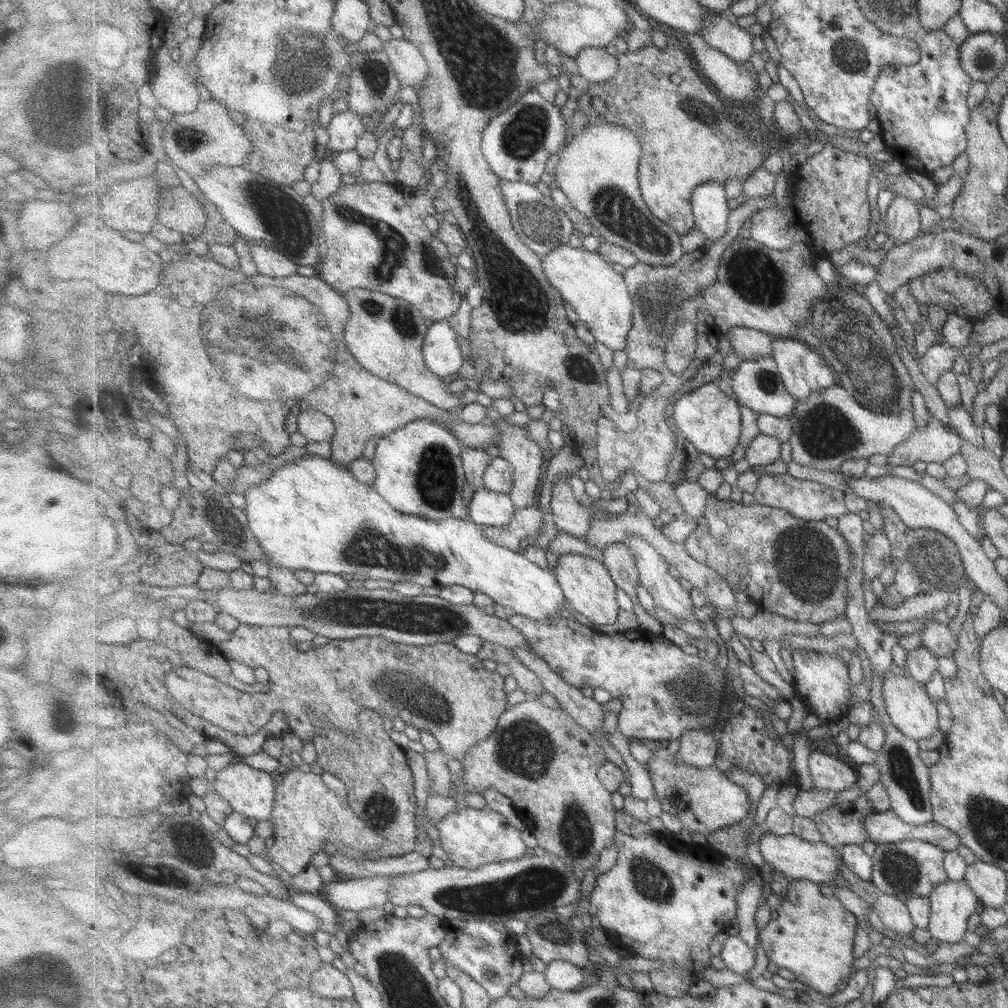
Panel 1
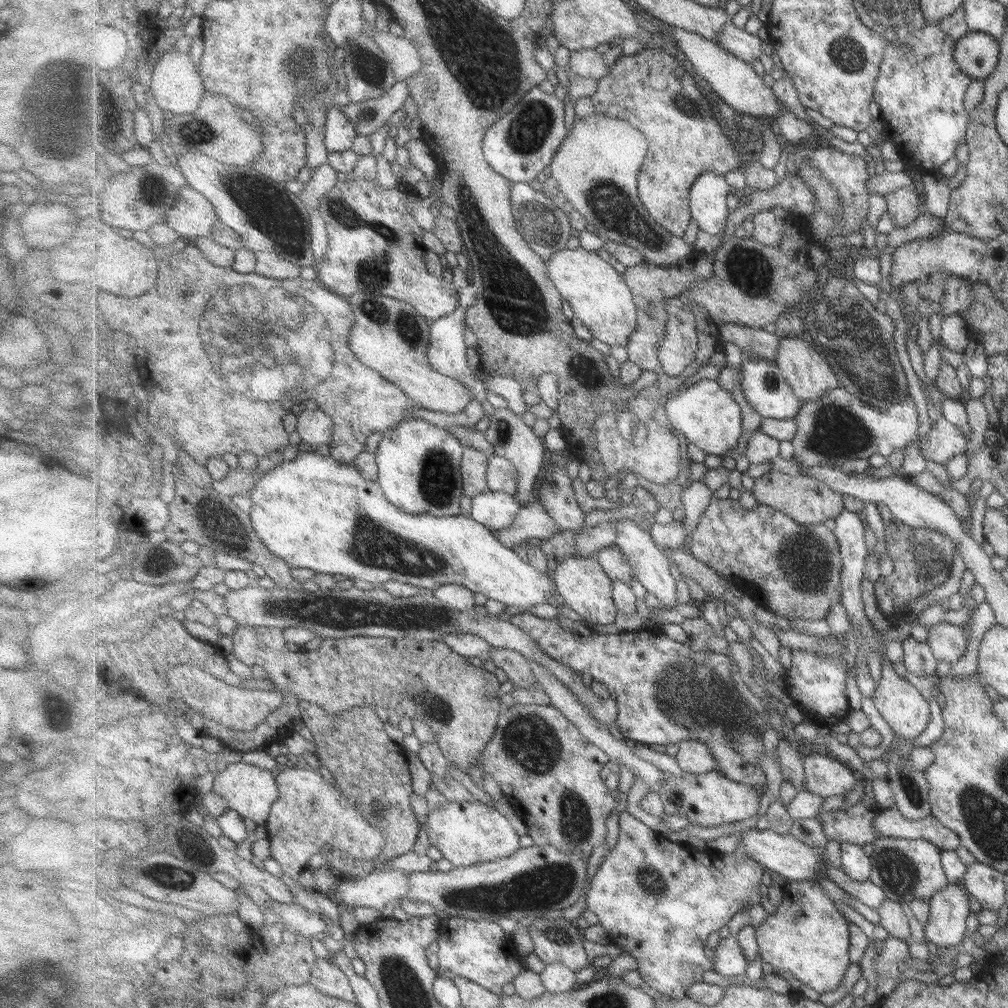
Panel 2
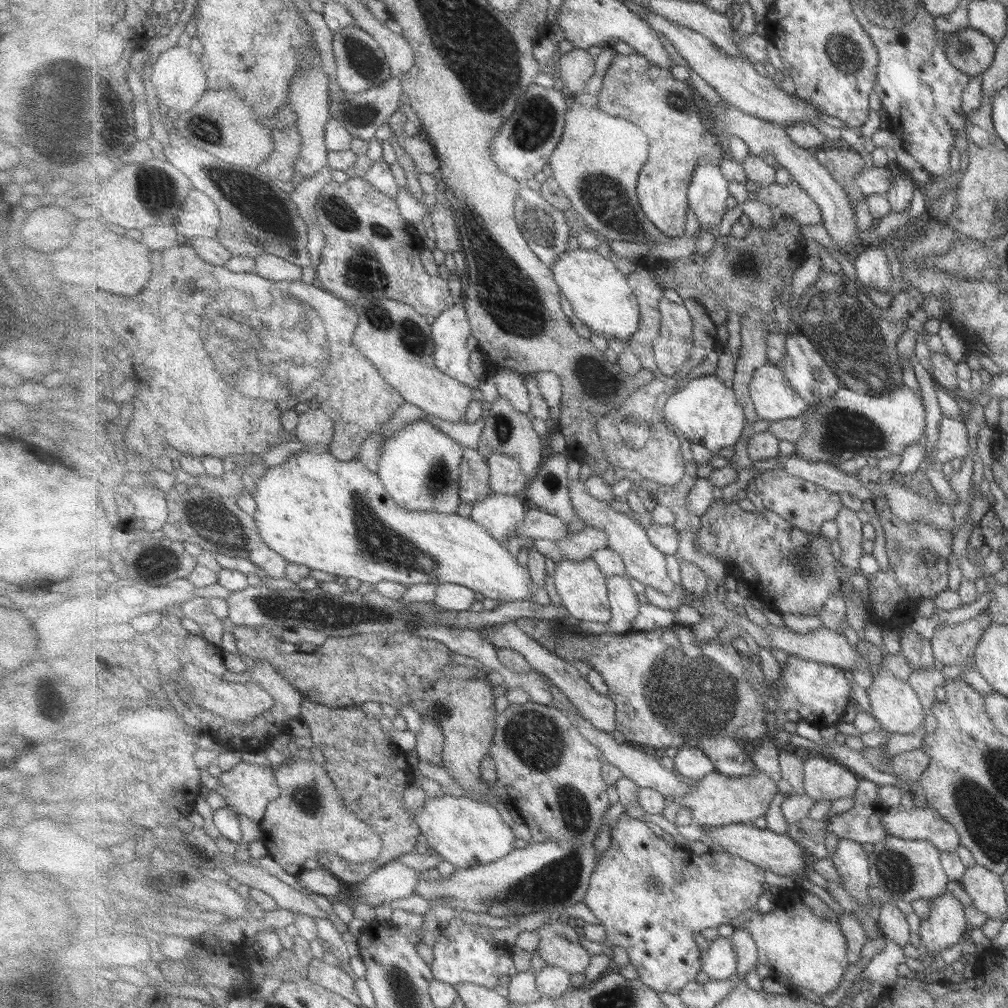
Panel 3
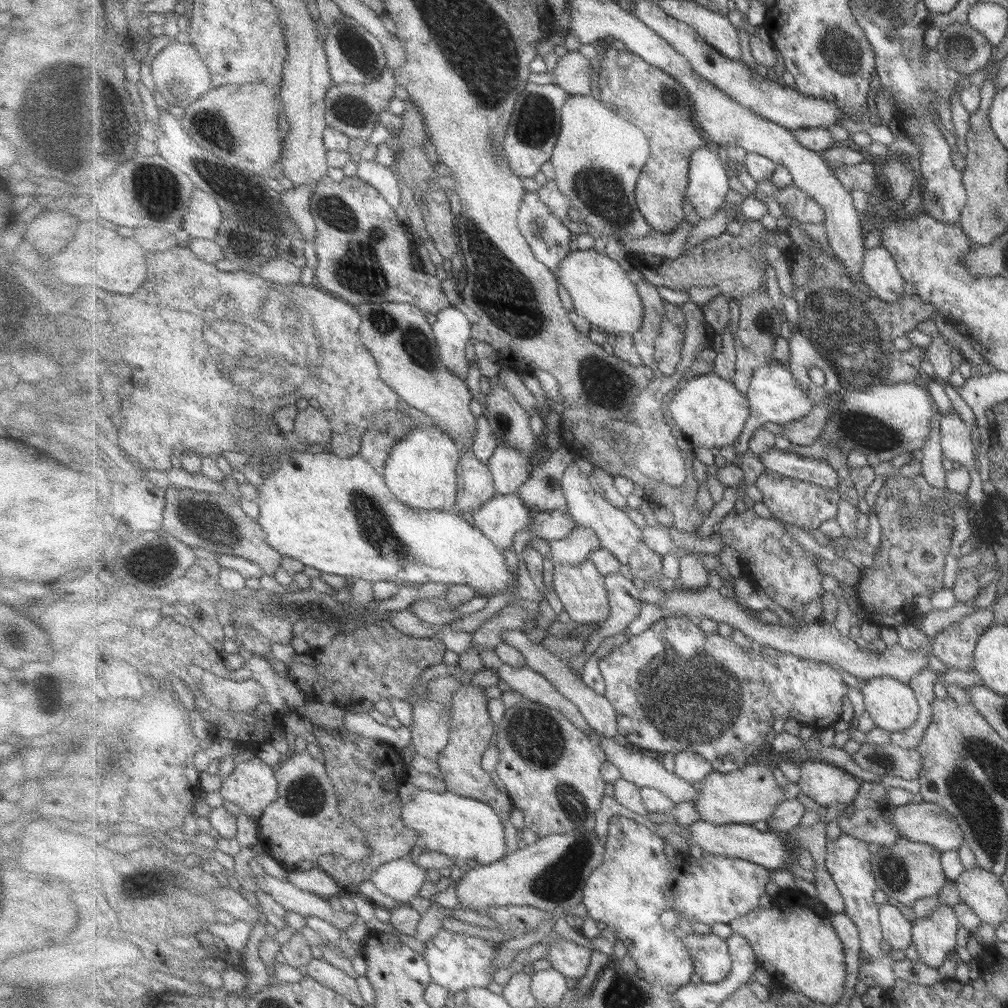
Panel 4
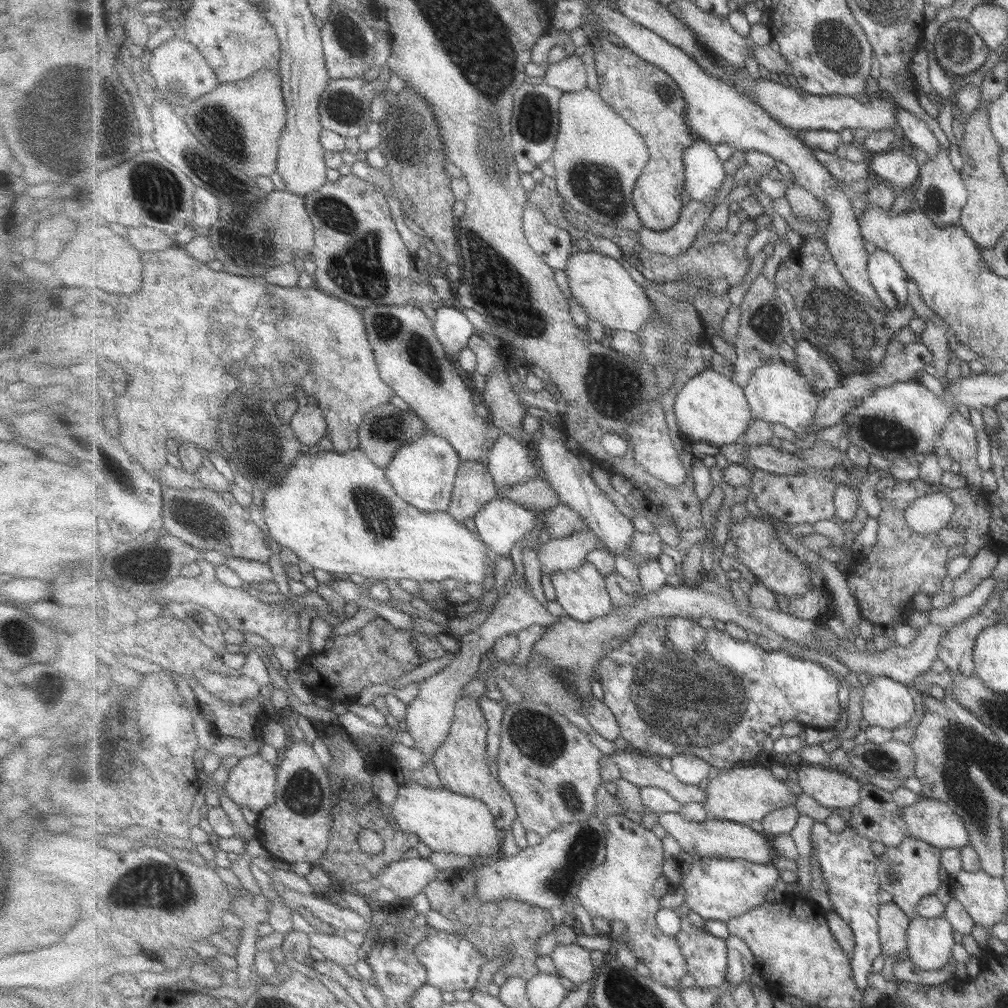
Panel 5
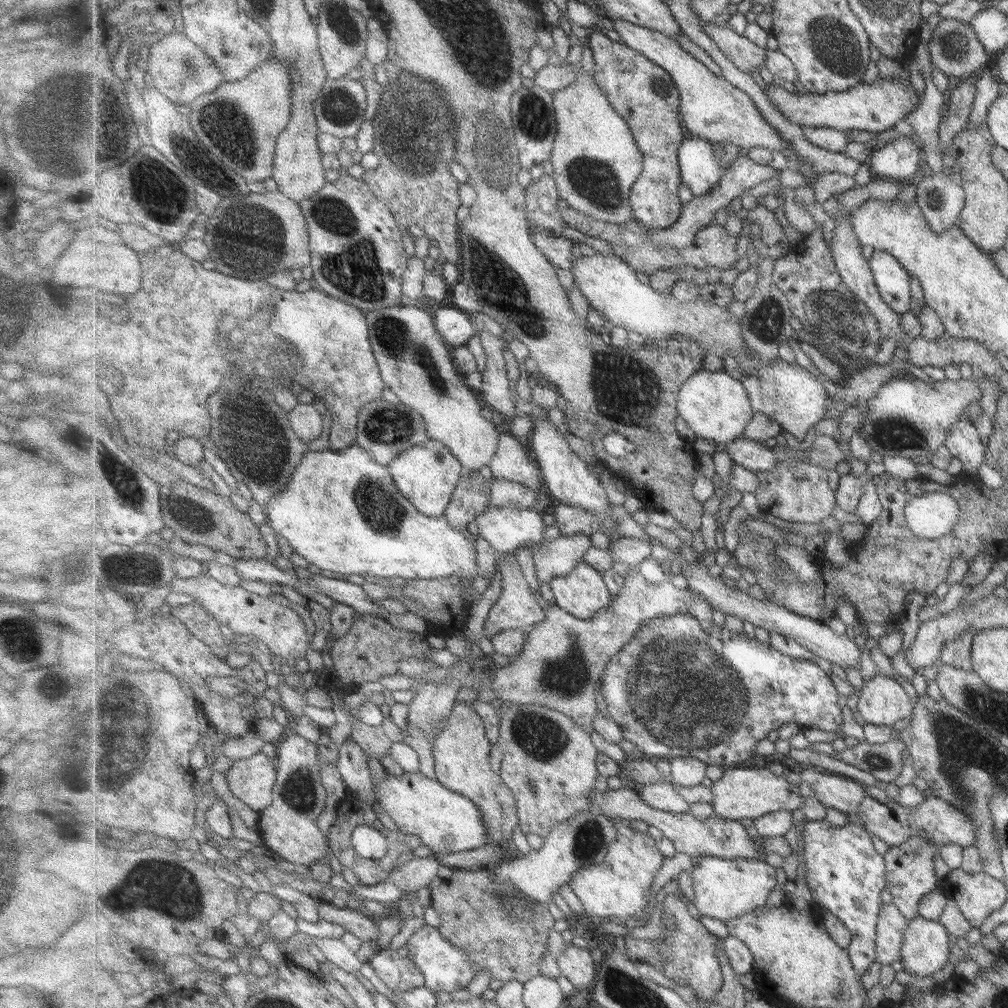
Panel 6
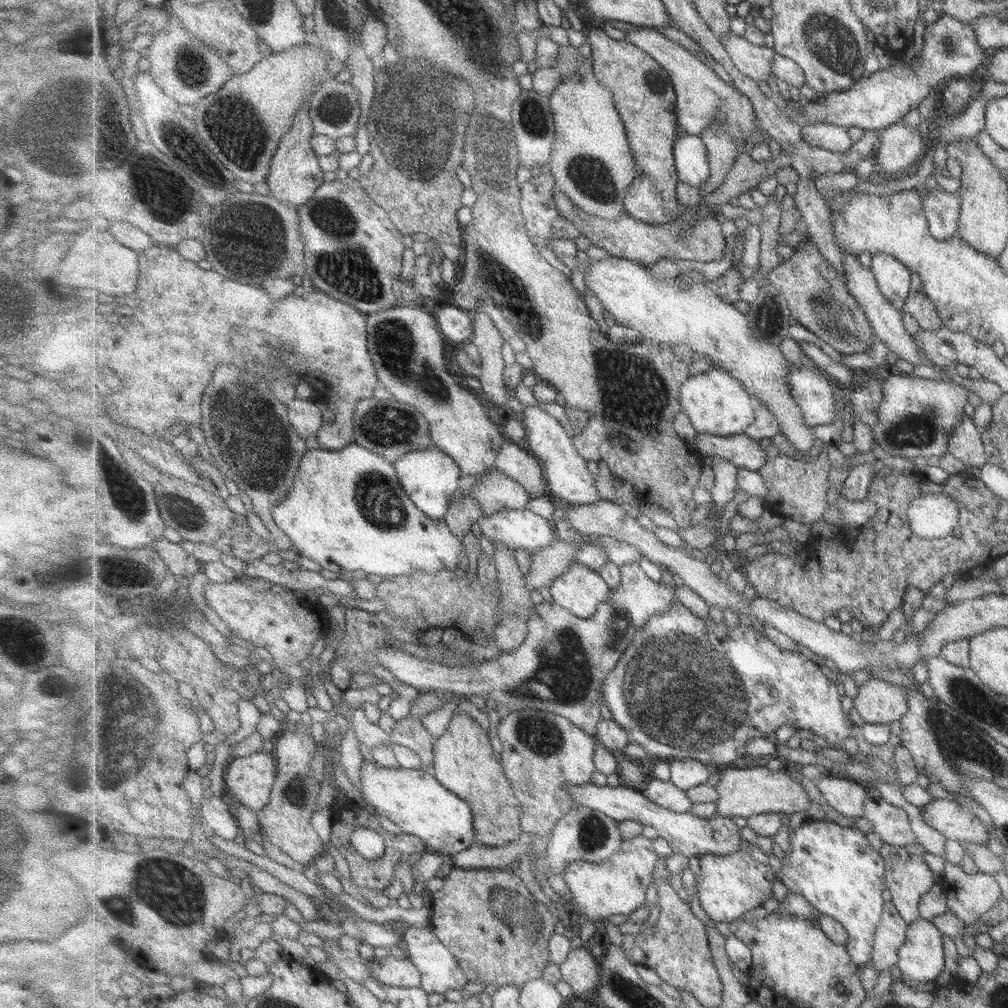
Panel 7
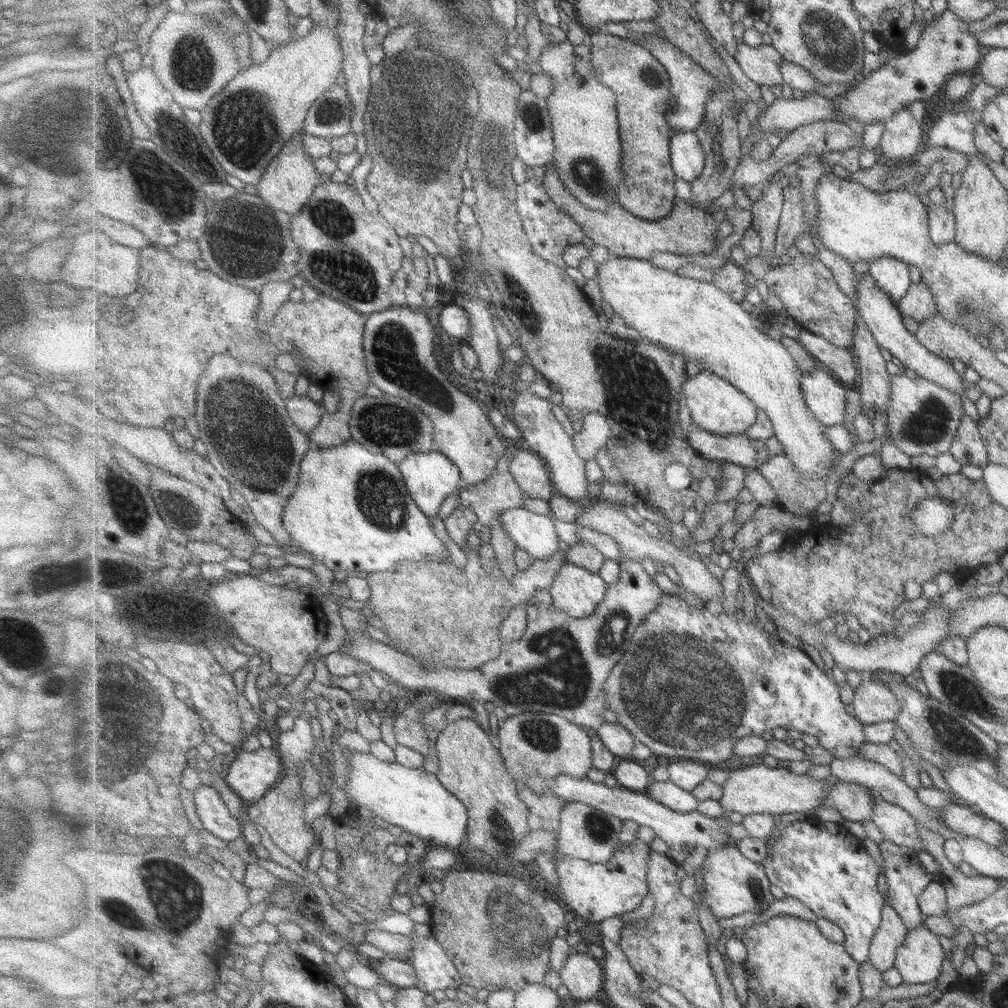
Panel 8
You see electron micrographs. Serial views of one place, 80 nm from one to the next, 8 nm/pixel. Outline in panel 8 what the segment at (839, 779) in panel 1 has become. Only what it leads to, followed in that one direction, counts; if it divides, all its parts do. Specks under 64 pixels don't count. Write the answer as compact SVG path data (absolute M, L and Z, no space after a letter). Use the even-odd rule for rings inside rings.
M837 781L828 790L825 806L833 807L851 822L865 822L874 813L871 791L864 786Z

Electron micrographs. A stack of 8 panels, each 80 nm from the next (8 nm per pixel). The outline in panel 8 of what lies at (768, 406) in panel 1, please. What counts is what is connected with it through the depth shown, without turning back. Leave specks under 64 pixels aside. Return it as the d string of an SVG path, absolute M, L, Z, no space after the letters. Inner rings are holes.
M823 367L802 376L802 391L813 417L825 427L843 425L847 410L847 388Z

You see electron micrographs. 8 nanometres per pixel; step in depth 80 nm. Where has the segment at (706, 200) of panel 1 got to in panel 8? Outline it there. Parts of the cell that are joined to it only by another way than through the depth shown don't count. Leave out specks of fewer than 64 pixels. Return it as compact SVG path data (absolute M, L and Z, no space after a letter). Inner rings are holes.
M695 131L675 132L671 138L671 164L677 178L693 183L703 175L705 162L705 150Z

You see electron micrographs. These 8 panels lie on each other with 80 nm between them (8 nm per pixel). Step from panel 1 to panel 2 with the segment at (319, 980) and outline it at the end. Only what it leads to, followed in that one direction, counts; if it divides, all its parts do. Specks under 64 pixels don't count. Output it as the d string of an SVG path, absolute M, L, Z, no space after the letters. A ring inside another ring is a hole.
M319 958L315 961L310 983L327 996L347 999L347 1002L356 1002L356 994L350 985L350 980L330 958Z

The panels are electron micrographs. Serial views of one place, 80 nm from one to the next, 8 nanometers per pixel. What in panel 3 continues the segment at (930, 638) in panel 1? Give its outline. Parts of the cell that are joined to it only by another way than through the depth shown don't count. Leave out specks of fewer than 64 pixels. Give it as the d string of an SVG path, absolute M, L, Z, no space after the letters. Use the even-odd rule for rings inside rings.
M978 616L955 625L941 625L936 628L930 640L934 656L944 667L960 667L974 658L983 632L991 625L991 616Z

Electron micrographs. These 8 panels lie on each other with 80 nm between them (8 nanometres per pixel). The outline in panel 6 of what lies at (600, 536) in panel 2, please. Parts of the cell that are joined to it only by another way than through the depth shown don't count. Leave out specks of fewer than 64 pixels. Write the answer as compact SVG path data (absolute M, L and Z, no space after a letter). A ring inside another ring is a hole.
M586 534L559 536L533 547L534 561L541 582L549 584L553 577L564 577L580 563L593 546Z

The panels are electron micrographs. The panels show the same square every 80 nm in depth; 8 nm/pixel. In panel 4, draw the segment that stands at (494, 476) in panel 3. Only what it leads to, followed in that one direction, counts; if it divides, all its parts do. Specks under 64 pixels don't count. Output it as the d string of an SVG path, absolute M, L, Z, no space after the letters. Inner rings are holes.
M497 446L488 465L499 495L517 495L523 484L529 480L535 466L522 451L515 450L512 446Z

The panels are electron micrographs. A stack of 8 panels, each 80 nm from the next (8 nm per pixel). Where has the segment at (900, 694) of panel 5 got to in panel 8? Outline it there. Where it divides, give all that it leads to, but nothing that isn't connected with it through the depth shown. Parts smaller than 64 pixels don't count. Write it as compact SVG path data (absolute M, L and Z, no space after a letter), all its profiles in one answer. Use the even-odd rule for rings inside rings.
M873 677L863 679L854 690L850 710L865 725L896 721L902 712L899 698L886 684Z

